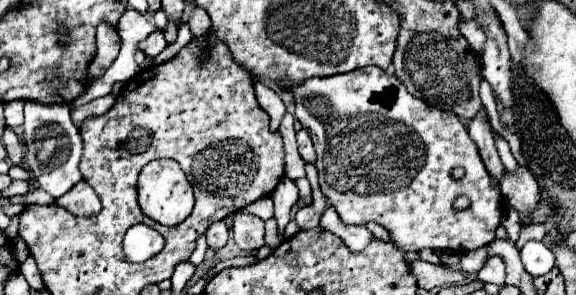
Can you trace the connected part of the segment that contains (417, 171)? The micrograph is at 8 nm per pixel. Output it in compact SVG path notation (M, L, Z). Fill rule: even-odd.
M365 67L325 79L313 77L299 87L293 85L291 93L297 105L295 117L307 127L317 151L315 167L319 171L321 191L343 223L379 223L391 233L391 241L401 251L429 247L433 251L465 253L485 247L495 239L495 229L505 211L501 187L489 175L477 145L455 113L429 107L425 101L413 97L395 75L387 75L379 67ZM455 167L465 169L461 179L453 179L451 171ZM457 197L467 197L471 205L465 211L453 209Z

